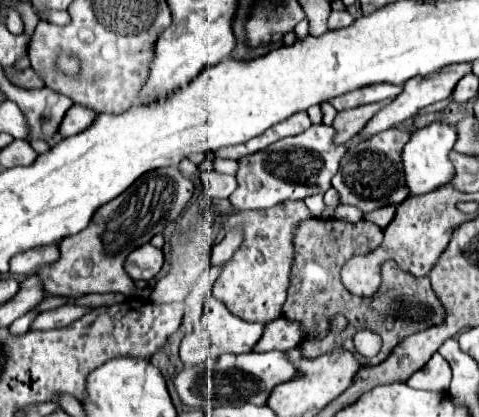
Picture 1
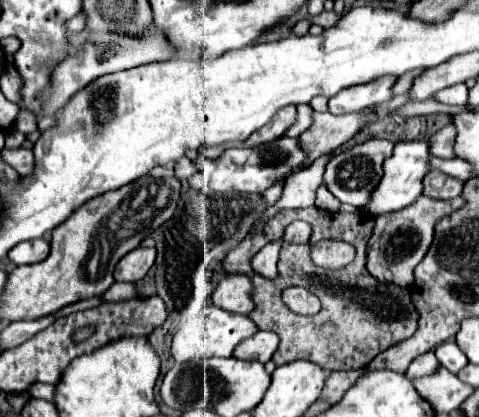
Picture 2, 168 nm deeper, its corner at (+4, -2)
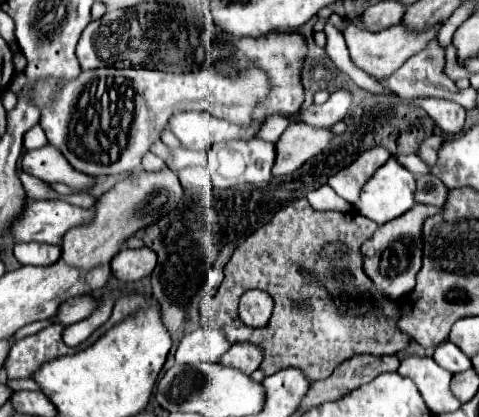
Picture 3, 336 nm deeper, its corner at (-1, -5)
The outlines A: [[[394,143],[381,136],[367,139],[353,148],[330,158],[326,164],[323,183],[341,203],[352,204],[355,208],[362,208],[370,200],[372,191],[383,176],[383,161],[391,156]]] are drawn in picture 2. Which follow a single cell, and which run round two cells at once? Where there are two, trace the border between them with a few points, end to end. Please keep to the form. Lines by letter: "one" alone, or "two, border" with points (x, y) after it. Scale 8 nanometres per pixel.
A: one

